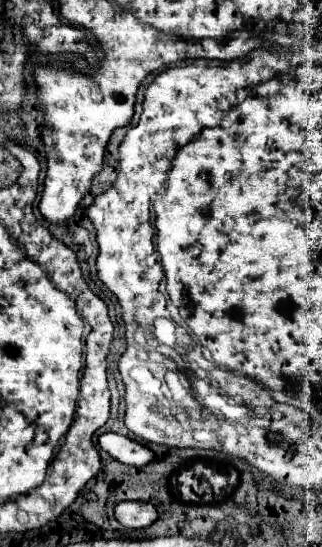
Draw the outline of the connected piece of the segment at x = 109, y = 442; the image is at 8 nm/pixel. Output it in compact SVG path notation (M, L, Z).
M113 432L101 434L99 446L105 452L109 452L115 460L119 460L121 464L129 464L129 466L145 466L155 456L147 446L143 446L135 440L129 440L127 436L113 434Z

